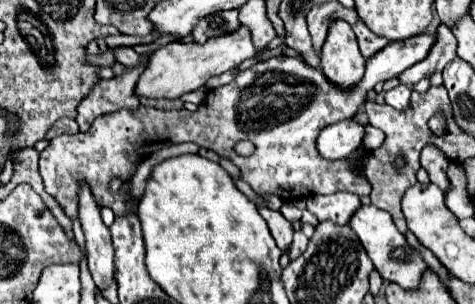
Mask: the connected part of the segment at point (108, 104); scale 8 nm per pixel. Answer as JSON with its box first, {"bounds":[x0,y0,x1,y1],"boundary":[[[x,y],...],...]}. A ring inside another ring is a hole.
{"bounds":[77,62,145,132],"boundary":[[[139,62],[131,68],[125,68],[123,74],[113,76],[111,80],[99,80],[93,90],[81,100],[77,108],[77,124],[81,132],[87,132],[91,122],[97,116],[117,112],[121,108],[137,110],[139,100],[133,96],[133,88],[145,68],[145,62]]]}

